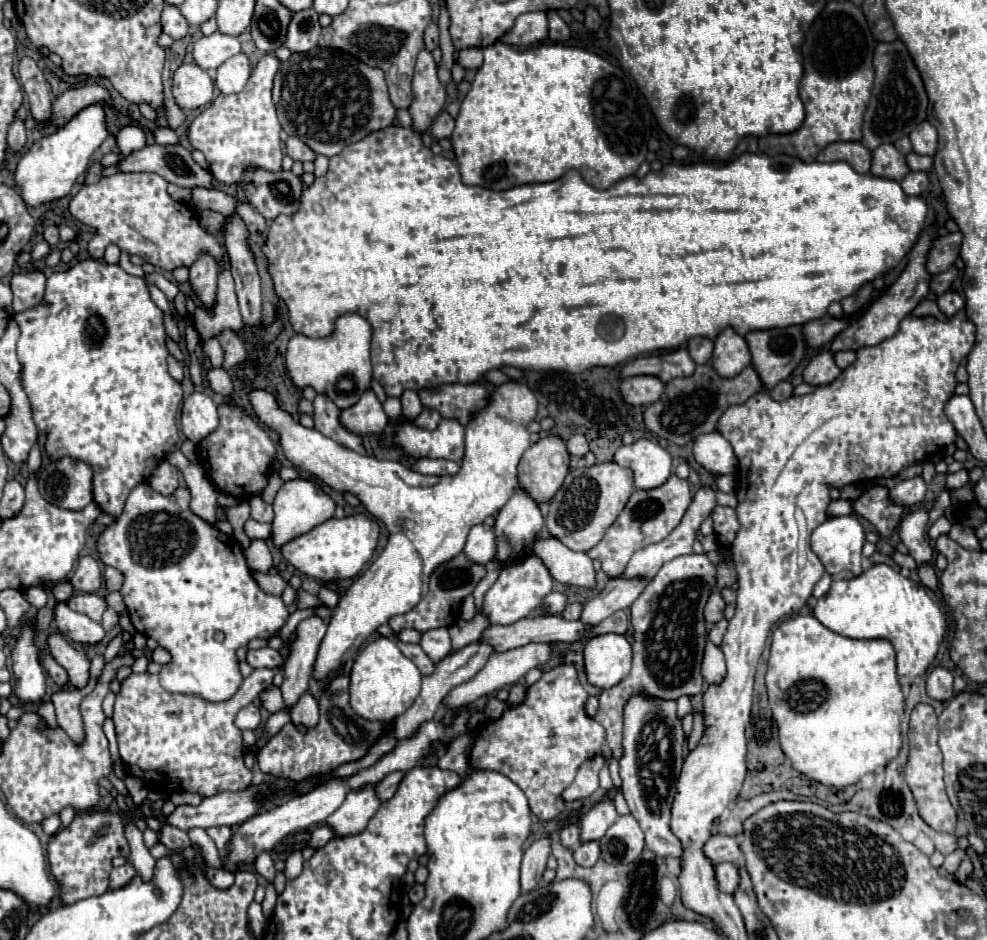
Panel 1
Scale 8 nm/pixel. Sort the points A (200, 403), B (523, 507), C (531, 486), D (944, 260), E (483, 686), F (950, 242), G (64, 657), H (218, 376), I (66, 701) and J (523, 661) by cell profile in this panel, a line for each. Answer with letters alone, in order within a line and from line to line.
A
B
C
D F
E J
G
H
I

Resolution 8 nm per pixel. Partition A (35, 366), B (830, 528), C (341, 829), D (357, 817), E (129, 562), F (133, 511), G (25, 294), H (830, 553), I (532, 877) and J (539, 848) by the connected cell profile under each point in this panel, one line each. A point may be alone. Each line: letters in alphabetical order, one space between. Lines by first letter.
A
B H
C D
E F
G
I J

